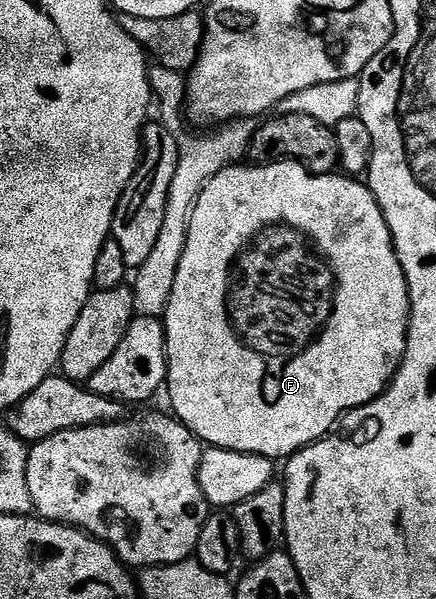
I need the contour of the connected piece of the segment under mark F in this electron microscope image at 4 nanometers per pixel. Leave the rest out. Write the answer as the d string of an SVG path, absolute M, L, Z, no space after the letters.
M289 160L265 164L235 164L224 168L224 172L212 176L212 180L208 180L204 192L200 192L198 202L194 205L194 211L190 217L188 240L184 248L184 256L180 256L180 268L176 268L176 280L172 284L172 296L166 305L164 325L166 328L166 380L164 386L167 391L170 389L171 408L169 407L169 409L172 411L173 417L184 423L197 436L199 442L216 450L235 450L241 454L259 454L271 460L285 460L295 454L297 450L303 450L311 442L319 442L321 438L326 437L339 425L343 416L380 397L391 380L394 379L394 373L398 371L406 355L406 337L410 327L410 293L404 276L404 268L400 264L398 253L394 250L390 229L384 220L380 204L374 199L369 185L357 177L347 176L341 172L313 174L301 162Z

